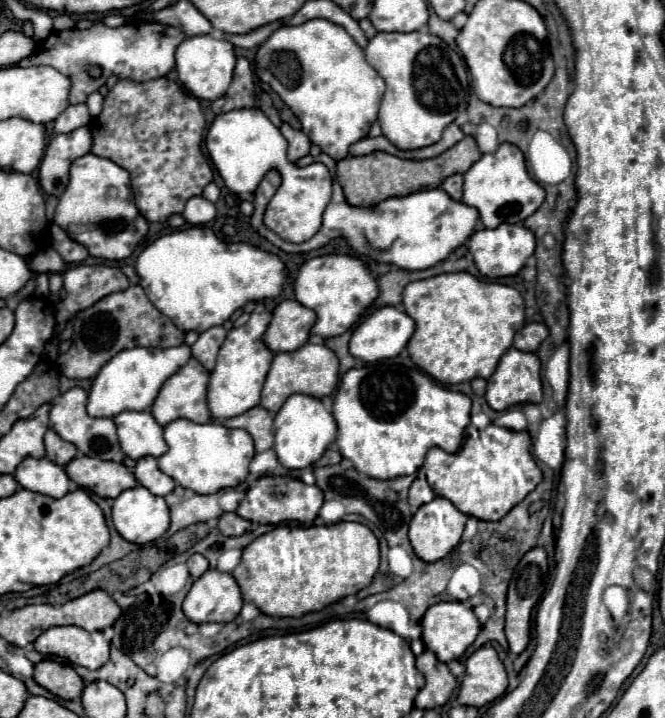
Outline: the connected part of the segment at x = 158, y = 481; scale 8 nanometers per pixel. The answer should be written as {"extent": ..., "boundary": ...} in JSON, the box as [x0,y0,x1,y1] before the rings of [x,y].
{"extent":[133,457,175,495],"boundary":[[[153,457],[139,459],[137,465],[135,465],[135,469],[133,469],[133,475],[153,495],[167,495],[175,487],[175,481],[169,475],[165,475],[163,471],[159,471],[157,461]]]}

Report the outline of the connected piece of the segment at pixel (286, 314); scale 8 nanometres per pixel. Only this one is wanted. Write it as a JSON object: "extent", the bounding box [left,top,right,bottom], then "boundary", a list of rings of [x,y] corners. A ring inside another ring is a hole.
{"extent":[263,299,315,351],"boundary":[[[287,299],[281,301],[273,309],[273,317],[263,335],[263,343],[273,351],[293,351],[307,343],[309,329],[315,321],[315,313],[297,305],[297,301]]]}

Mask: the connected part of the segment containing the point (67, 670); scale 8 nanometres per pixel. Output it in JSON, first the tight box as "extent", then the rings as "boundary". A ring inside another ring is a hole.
{"extent":[33,659,83,701],"boundary":[[[45,659],[35,665],[35,677],[33,677],[41,687],[57,695],[59,699],[71,701],[79,699],[83,693],[83,679],[75,673],[73,667],[63,665],[59,661]]]}

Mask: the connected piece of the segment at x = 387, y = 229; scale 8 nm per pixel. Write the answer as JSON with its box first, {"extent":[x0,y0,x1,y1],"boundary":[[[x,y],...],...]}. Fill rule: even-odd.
{"extent":[251,181,477,271],"boundary":[[[335,181],[333,185],[333,197],[323,213],[323,225],[319,233],[315,233],[309,241],[295,245],[289,241],[283,241],[281,237],[273,235],[263,225],[263,213],[269,203],[272,194],[265,193],[258,186],[255,192],[255,213],[251,217],[251,227],[257,229],[261,237],[271,241],[275,247],[279,247],[285,253],[307,253],[311,249],[319,249],[327,245],[327,239],[337,239],[343,237],[347,245],[357,253],[357,255],[369,255],[369,251],[387,251],[395,247],[395,257],[393,263],[399,269],[407,271],[419,271],[437,265],[439,261],[447,259],[447,255],[457,249],[459,245],[465,243],[465,239],[473,233],[475,223],[477,223],[477,211],[461,201],[453,201],[443,189],[427,189],[427,191],[417,191],[405,197],[389,197],[377,205],[369,207],[353,207],[345,201],[343,193],[339,195],[339,183]]]}

